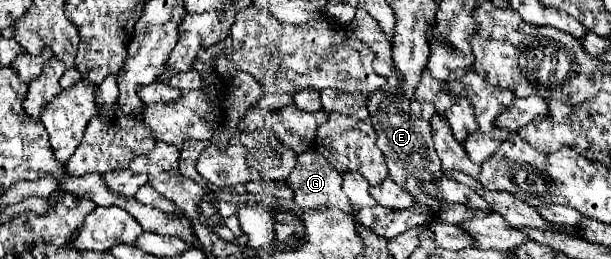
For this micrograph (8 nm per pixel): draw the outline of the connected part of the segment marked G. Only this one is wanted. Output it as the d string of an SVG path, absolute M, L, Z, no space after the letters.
M306 150L298 154L298 162L286 184L294 190L294 202L300 208L320 208L324 204L332 204L344 208L344 212L352 212L350 200L342 192L342 176L332 164L320 154Z

